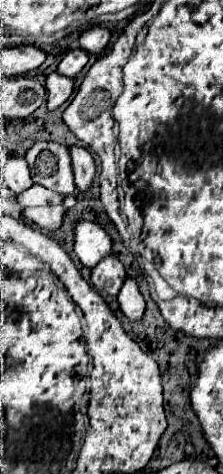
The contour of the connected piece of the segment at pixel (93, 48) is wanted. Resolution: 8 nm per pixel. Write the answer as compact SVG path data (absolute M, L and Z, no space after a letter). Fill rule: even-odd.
M91 27L85 33L81 33L79 45L81 45L83 51L99 55L107 47L109 39L111 39L111 33L107 29L103 29L103 27Z

